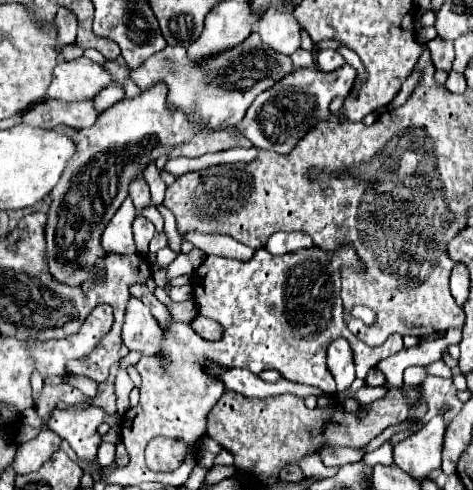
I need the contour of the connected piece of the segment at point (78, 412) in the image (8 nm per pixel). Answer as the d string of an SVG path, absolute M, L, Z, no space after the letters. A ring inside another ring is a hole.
M66 407L66 409L52 409L50 419L46 425L58 433L64 441L70 443L70 447L76 451L78 459L94 463L98 447L100 447L100 434L98 425L110 424L110 427L119 425L118 413L104 413L98 407Z

